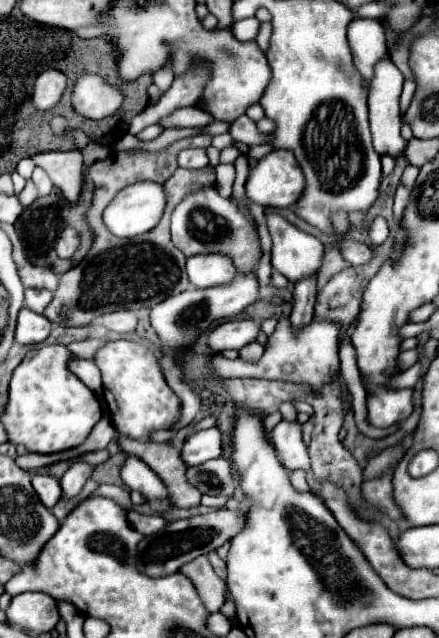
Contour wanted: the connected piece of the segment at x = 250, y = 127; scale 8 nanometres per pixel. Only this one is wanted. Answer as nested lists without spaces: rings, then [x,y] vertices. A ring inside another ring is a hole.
[[[240,116],[232,122],[230,126],[230,136],[236,140],[236,142],[242,142],[246,146],[256,146],[256,144],[268,144],[270,142],[270,134],[262,134],[258,132],[256,124],[248,118],[248,116]]]

